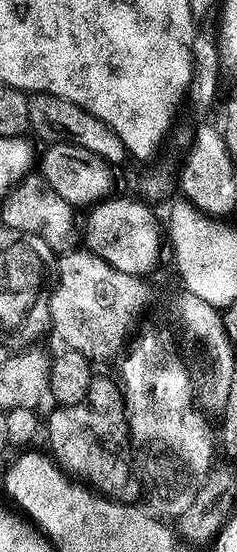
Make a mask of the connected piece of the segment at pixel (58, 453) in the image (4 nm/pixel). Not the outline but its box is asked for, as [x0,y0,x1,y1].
[47,376,143,503]

